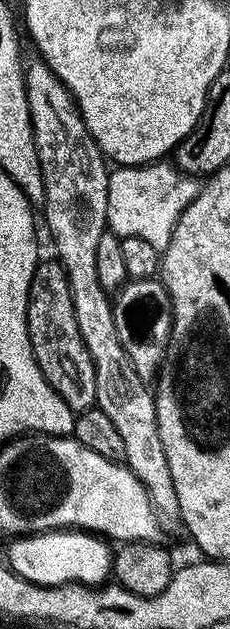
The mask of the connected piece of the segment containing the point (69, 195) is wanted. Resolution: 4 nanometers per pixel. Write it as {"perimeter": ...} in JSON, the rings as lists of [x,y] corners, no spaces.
{"perimeter":[[[34,62],[26,64],[24,83],[31,114],[32,137],[35,138],[39,168],[43,171],[41,219],[47,222],[47,231],[55,242],[58,262],[63,264],[69,289],[73,293],[77,327],[81,329],[81,339],[89,349],[89,357],[93,357],[97,377],[95,406],[101,408],[109,421],[113,421],[125,445],[126,466],[143,483],[152,507],[160,516],[175,517],[179,514],[177,493],[173,489],[173,477],[169,477],[169,461],[165,461],[165,449],[157,429],[155,396],[125,353],[121,337],[117,337],[112,296],[97,278],[97,245],[104,231],[108,230],[109,160],[89,133],[71,90],[55,76],[47,63]]]}

